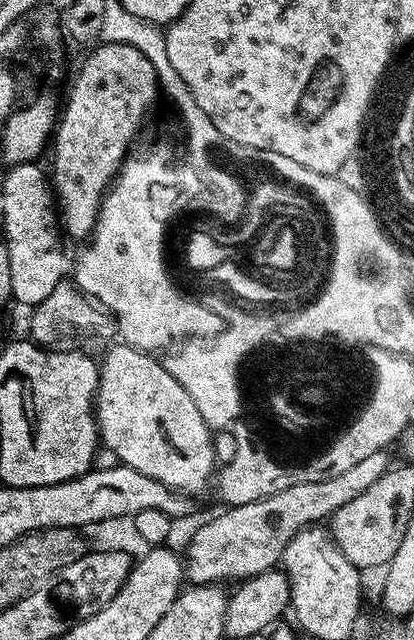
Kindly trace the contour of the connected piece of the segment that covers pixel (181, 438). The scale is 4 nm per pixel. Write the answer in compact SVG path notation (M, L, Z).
M117 346L100 359L96 418L101 442L116 453L119 464L136 469L144 473L144 477L152 477L173 491L198 497L216 471L211 428L206 426L204 417L200 417L200 409L196 409L192 397L188 397L184 385L180 385L161 362L157 363L153 354L137 351L134 347Z

